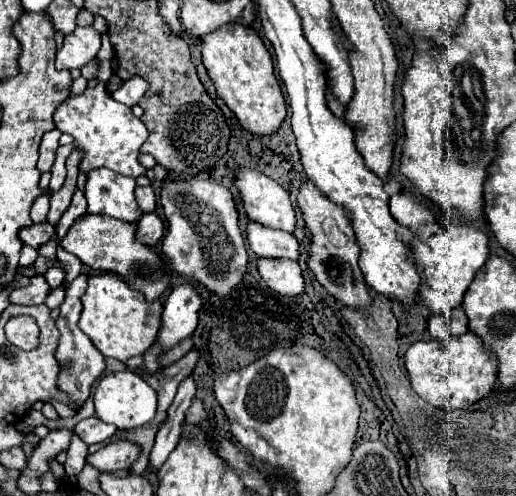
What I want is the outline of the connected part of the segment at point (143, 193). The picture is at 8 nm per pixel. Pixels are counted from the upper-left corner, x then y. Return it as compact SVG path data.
M136 186L136 202L142 208L142 212L152 212L156 208L156 196L152 186Z

